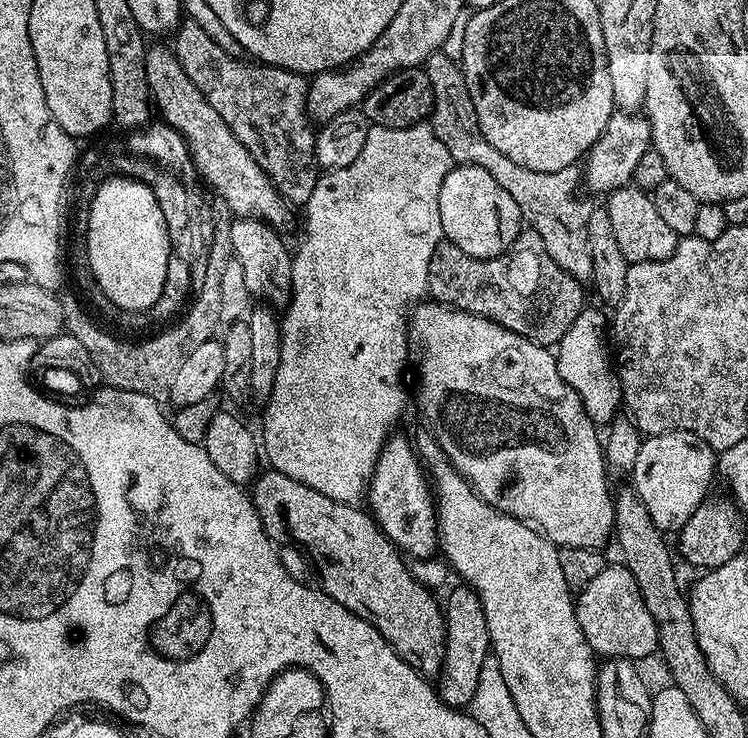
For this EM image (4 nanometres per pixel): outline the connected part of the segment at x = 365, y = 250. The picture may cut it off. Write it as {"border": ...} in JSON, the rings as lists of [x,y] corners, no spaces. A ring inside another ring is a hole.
{"border":[[[421,122],[412,124],[406,129],[384,129],[380,127],[369,127],[366,134],[365,146],[362,149],[362,154],[358,154],[358,158],[354,158],[354,162],[350,162],[350,166],[345,168],[333,168],[325,171],[323,174],[317,175],[316,185],[314,186],[314,194],[310,194],[310,198],[302,205],[304,212],[304,224],[308,227],[308,237],[300,244],[300,249],[295,249],[292,257],[292,301],[289,302],[286,311],[283,313],[280,320],[280,337],[282,338],[282,362],[278,362],[278,374],[274,378],[274,386],[272,392],[268,396],[264,408],[264,436],[262,432],[262,452],[268,455],[268,460],[273,469],[282,474],[286,474],[290,478],[294,478],[298,482],[302,482],[306,486],[310,486],[314,490],[318,490],[318,494],[326,494],[326,498],[334,498],[343,504],[356,504],[357,501],[365,495],[368,480],[372,477],[372,472],[376,469],[376,463],[380,457],[380,451],[383,450],[384,444],[387,443],[392,428],[396,424],[396,419],[400,416],[400,411],[404,408],[404,363],[409,363],[410,360],[410,345],[408,343],[408,320],[406,313],[418,301],[421,301],[428,290],[428,283],[424,281],[424,268],[430,270],[430,257],[434,254],[434,246],[438,246],[441,240],[444,239],[444,231],[442,230],[442,222],[438,214],[438,190],[442,190],[442,182],[446,178],[446,174],[454,166],[454,161],[450,150],[446,150],[446,146],[442,146],[442,142],[438,142],[438,138],[434,134],[431,123]],[[380,216],[404,216],[404,228],[384,228],[384,220],[380,220]]]}

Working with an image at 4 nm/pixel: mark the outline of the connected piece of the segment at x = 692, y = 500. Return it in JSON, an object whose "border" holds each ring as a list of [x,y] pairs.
{"border":[[[675,428],[672,432],[663,432],[657,436],[650,436],[640,441],[638,458],[634,458],[634,466],[631,468],[630,486],[642,498],[642,506],[654,518],[654,526],[658,526],[665,534],[676,534],[686,522],[690,522],[690,514],[706,499],[709,499],[708,487],[712,484],[712,475],[718,472],[718,456],[712,451],[712,447],[702,438],[698,438],[689,432],[683,432]]]}

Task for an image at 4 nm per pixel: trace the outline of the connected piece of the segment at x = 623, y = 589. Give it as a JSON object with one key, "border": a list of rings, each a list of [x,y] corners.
{"border":[[[623,563],[605,566],[602,574],[597,574],[592,581],[586,582],[584,588],[579,589],[574,603],[578,626],[597,657],[641,662],[659,649],[658,626],[654,626],[654,618],[650,618],[646,602],[642,602],[634,574],[630,574]]]}

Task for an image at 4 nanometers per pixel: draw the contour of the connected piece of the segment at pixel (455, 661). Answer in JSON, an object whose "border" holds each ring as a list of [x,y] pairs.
{"border":[[[459,586],[448,596],[443,605],[444,614],[444,681],[438,684],[441,700],[451,708],[464,710],[469,707],[478,690],[478,674],[482,674],[482,662],[490,654],[490,630],[486,630],[486,618],[477,592],[467,586]]]}

